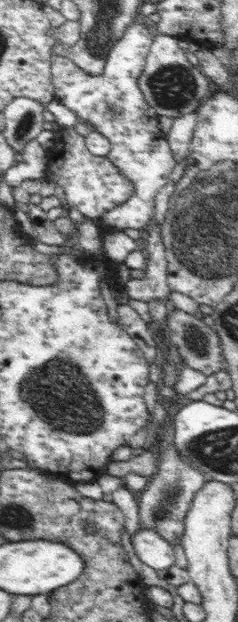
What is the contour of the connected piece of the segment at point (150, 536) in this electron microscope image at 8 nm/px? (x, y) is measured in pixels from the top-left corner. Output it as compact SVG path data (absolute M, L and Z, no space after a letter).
M141 527L131 536L131 543L138 558L154 570L174 566L174 550L162 535L152 527Z

